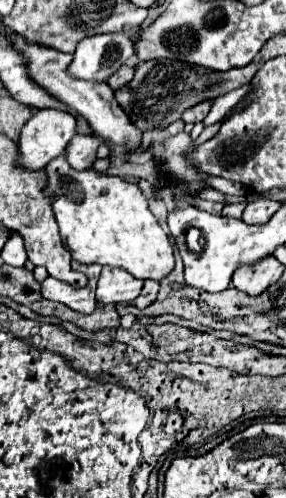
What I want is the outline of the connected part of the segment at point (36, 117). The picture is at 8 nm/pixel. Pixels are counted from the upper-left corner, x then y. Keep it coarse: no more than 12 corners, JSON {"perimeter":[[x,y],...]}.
{"perimeter":[[39,110],[23,126],[17,164],[43,170],[75,136],[75,118]]}

